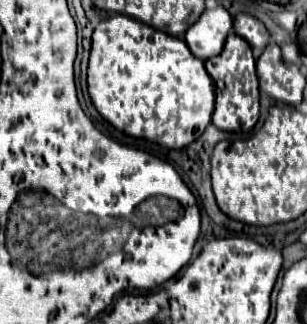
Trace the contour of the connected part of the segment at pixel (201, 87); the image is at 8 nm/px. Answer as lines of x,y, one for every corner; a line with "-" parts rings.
111,16
97,24
93,32
93,48
87,74
89,96
97,112
129,136
145,138
161,146
179,150
201,136
201,132
211,122
215,108
215,88
211,76
205,72
203,62
189,52
183,40
159,32
129,16

